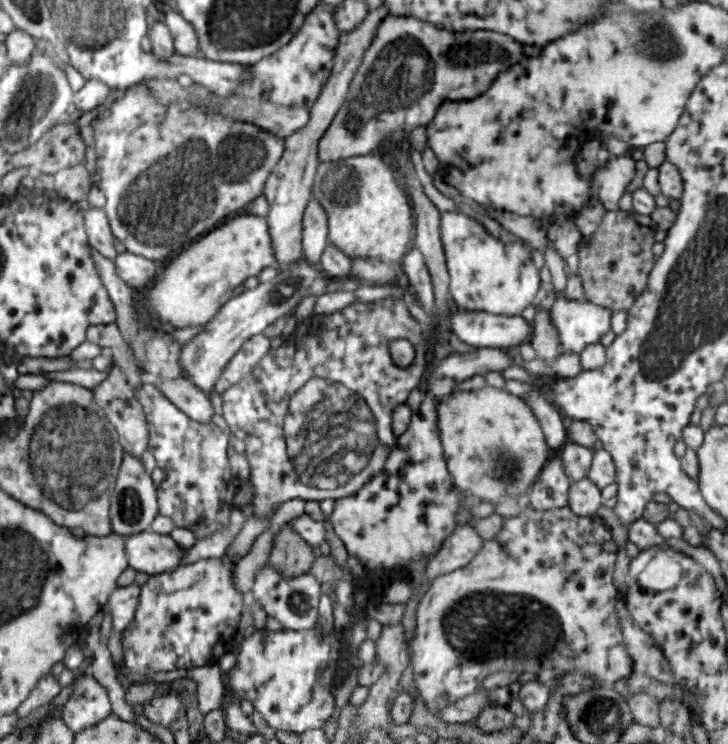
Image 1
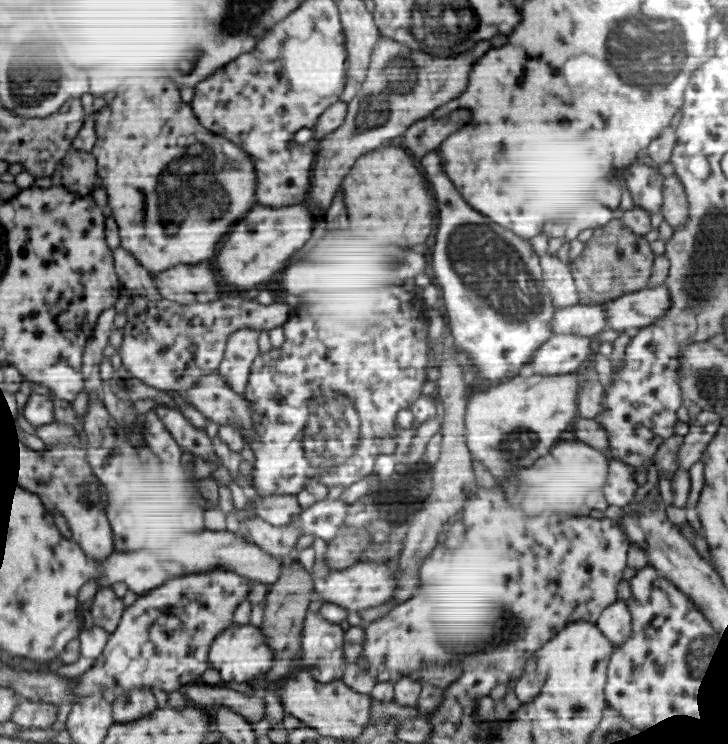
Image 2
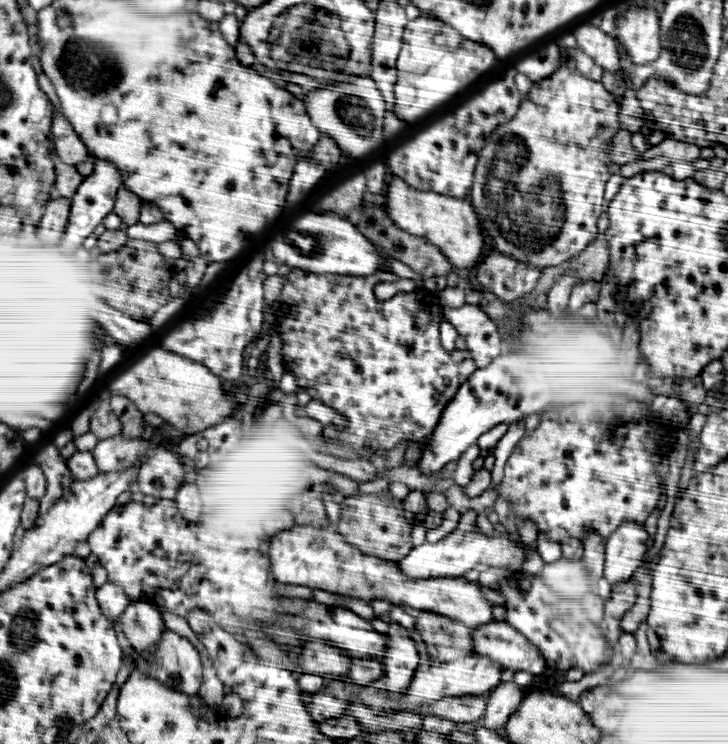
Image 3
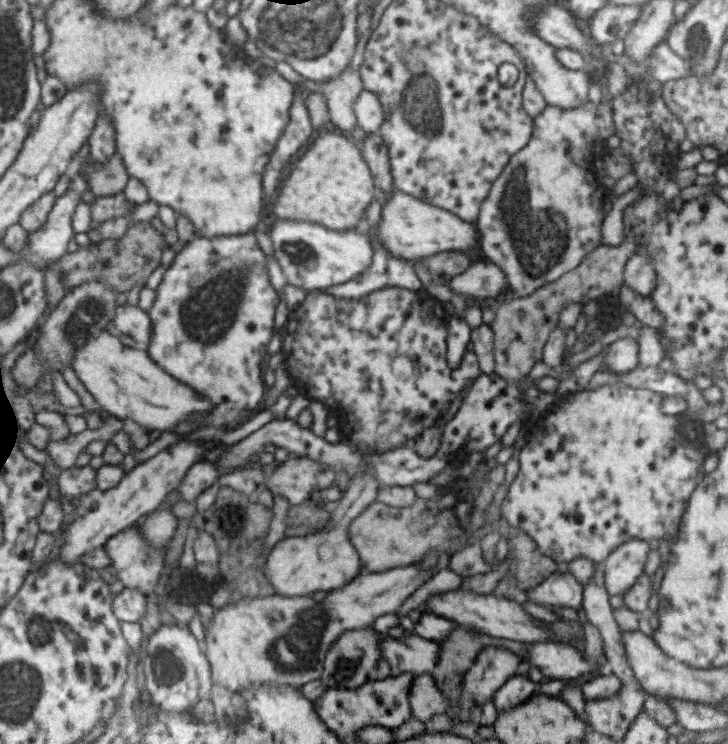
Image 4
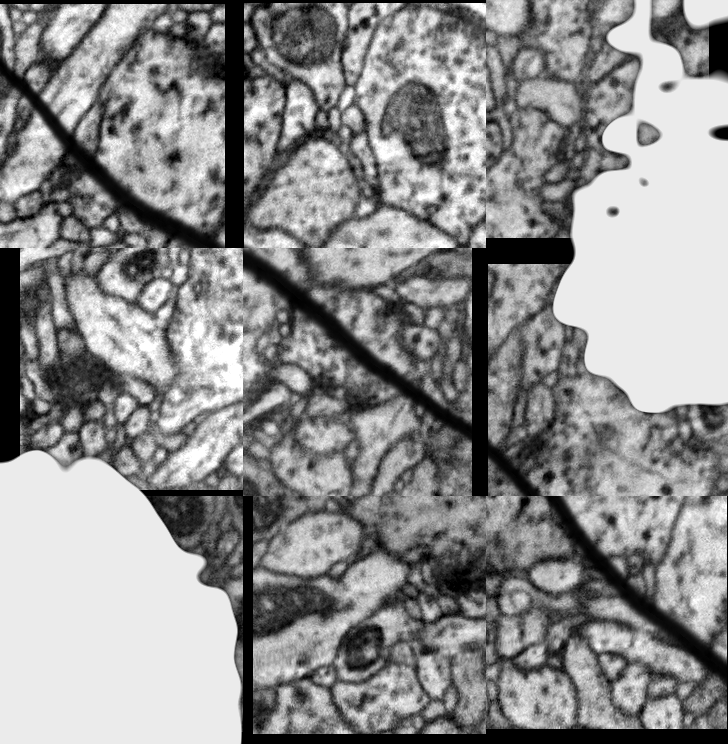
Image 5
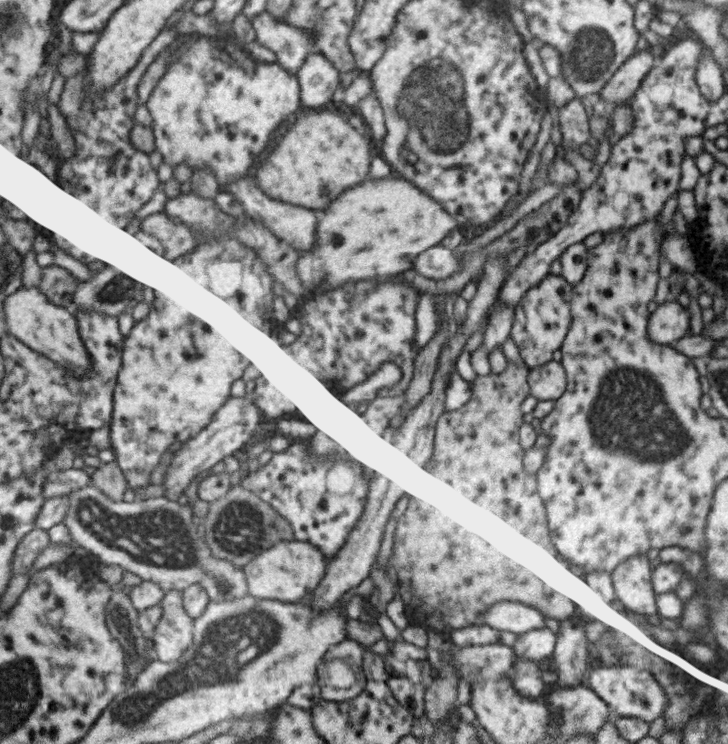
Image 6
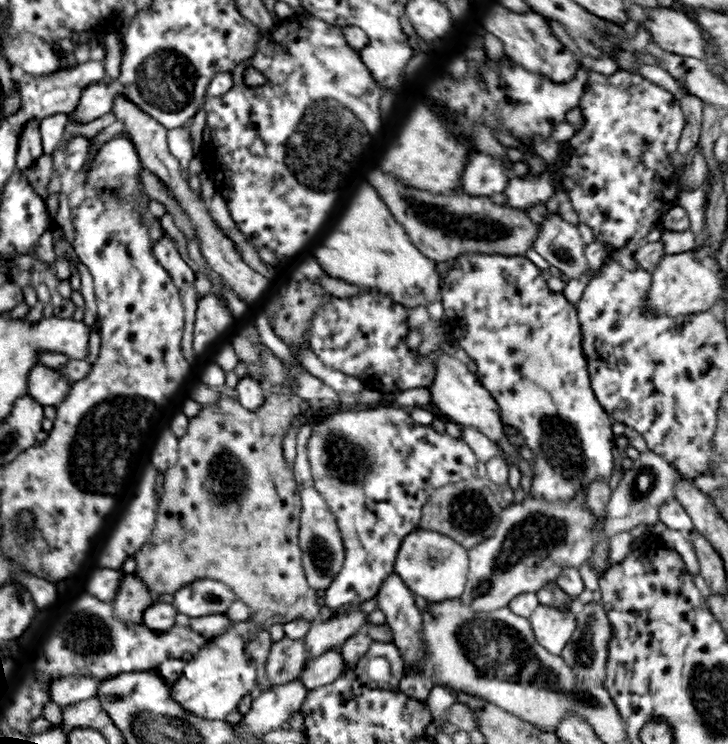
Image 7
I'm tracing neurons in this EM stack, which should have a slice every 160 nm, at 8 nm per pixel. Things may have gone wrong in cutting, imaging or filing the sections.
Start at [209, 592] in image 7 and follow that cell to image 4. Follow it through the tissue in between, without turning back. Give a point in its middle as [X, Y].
[560, 589]

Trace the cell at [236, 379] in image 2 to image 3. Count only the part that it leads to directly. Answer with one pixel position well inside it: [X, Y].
[482, 338]

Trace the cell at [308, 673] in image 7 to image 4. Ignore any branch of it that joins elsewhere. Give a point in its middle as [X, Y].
[425, 700]

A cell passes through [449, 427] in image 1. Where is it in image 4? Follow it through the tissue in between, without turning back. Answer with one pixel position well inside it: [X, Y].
[126, 381]

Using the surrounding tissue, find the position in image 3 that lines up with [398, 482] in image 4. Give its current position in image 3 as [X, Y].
[388, 469]

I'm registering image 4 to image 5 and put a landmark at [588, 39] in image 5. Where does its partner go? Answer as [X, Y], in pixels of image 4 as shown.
[612, 46]

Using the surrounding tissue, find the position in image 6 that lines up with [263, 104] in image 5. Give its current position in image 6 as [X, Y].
[273, 88]

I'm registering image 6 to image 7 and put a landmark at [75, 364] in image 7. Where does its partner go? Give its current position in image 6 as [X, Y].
[677, 342]

